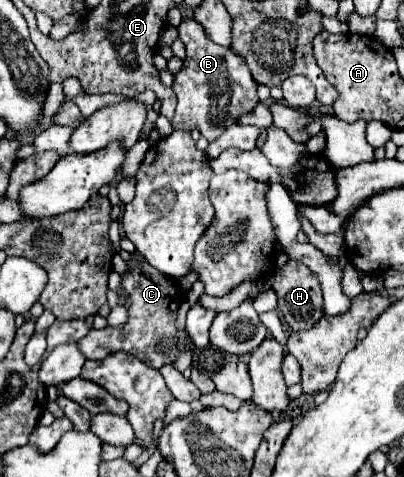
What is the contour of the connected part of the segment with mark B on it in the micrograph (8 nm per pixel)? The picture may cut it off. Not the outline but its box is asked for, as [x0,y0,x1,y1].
[172,18,258,142]

